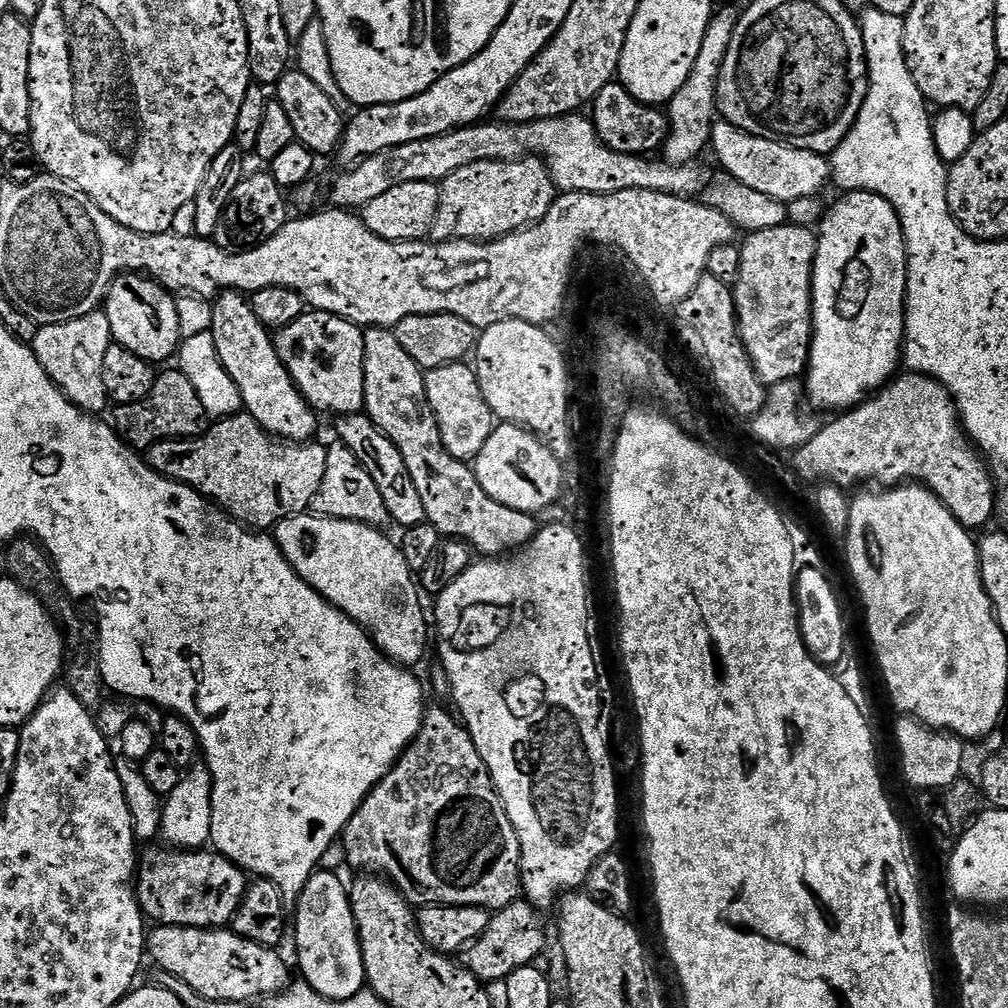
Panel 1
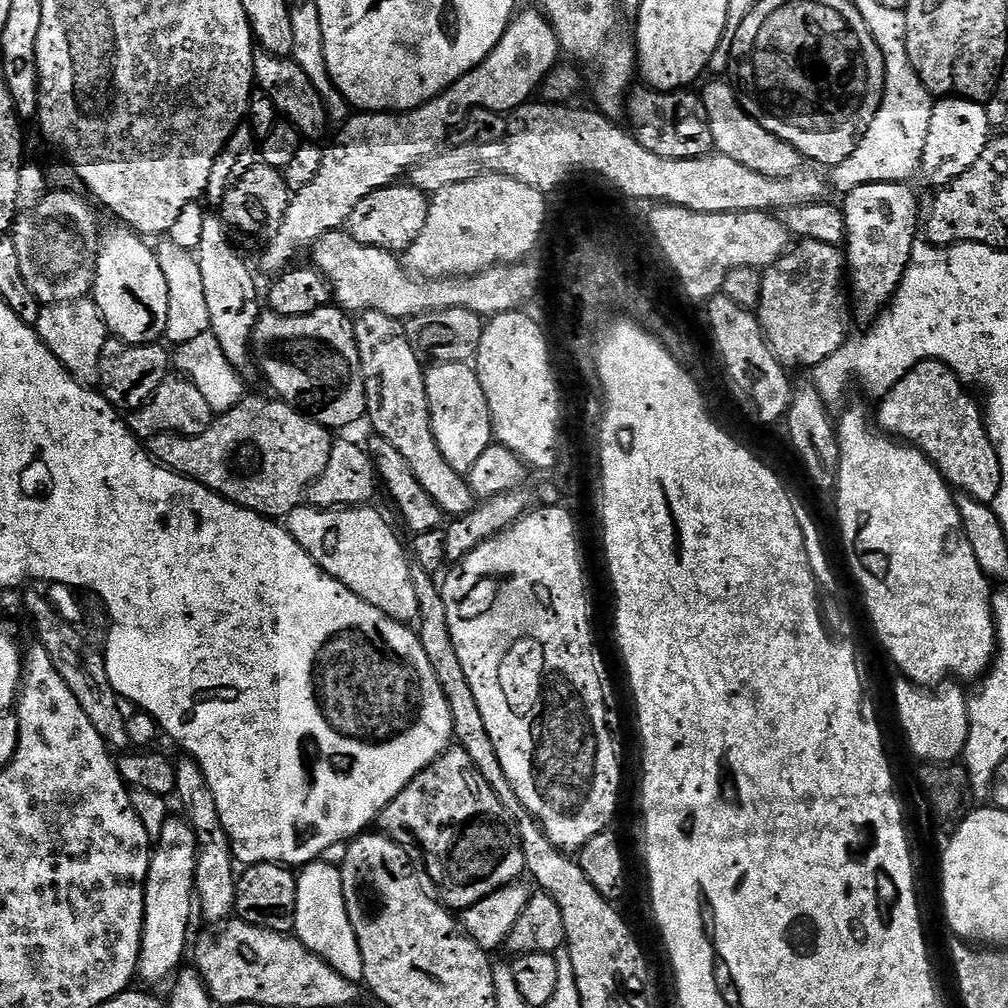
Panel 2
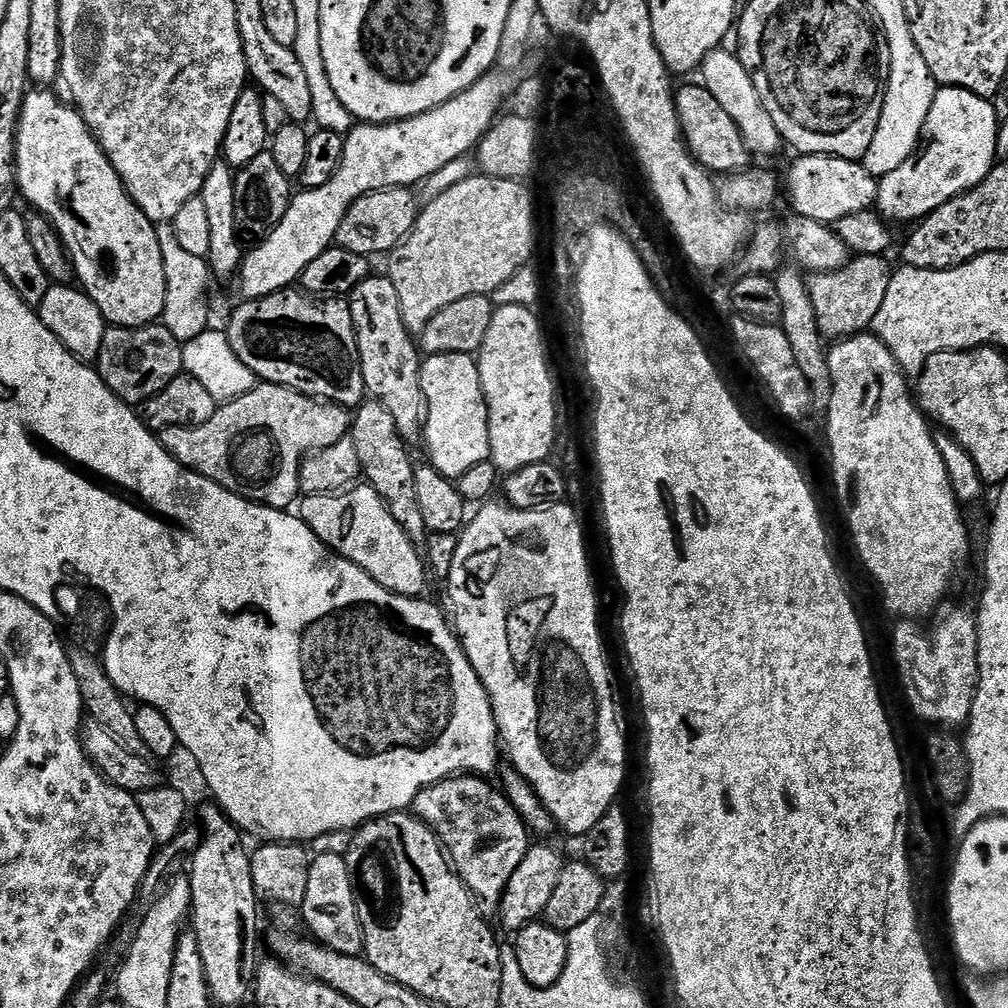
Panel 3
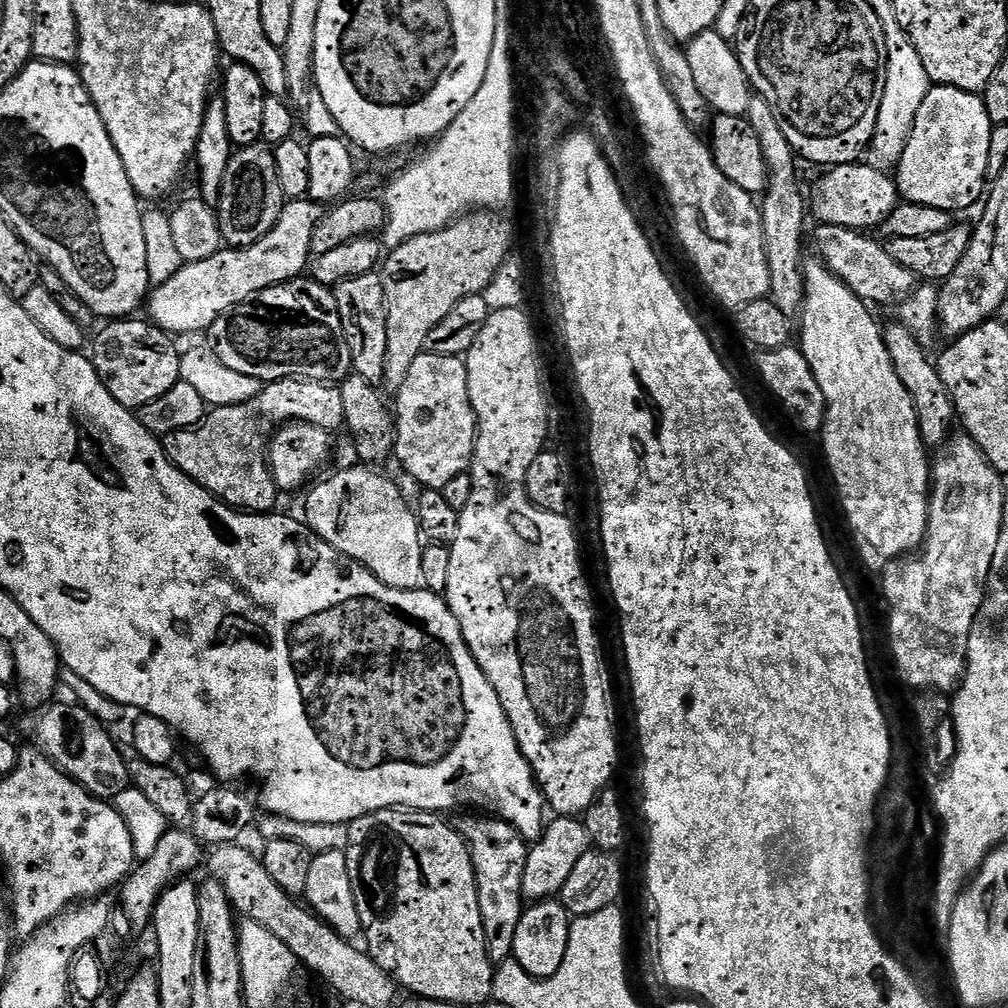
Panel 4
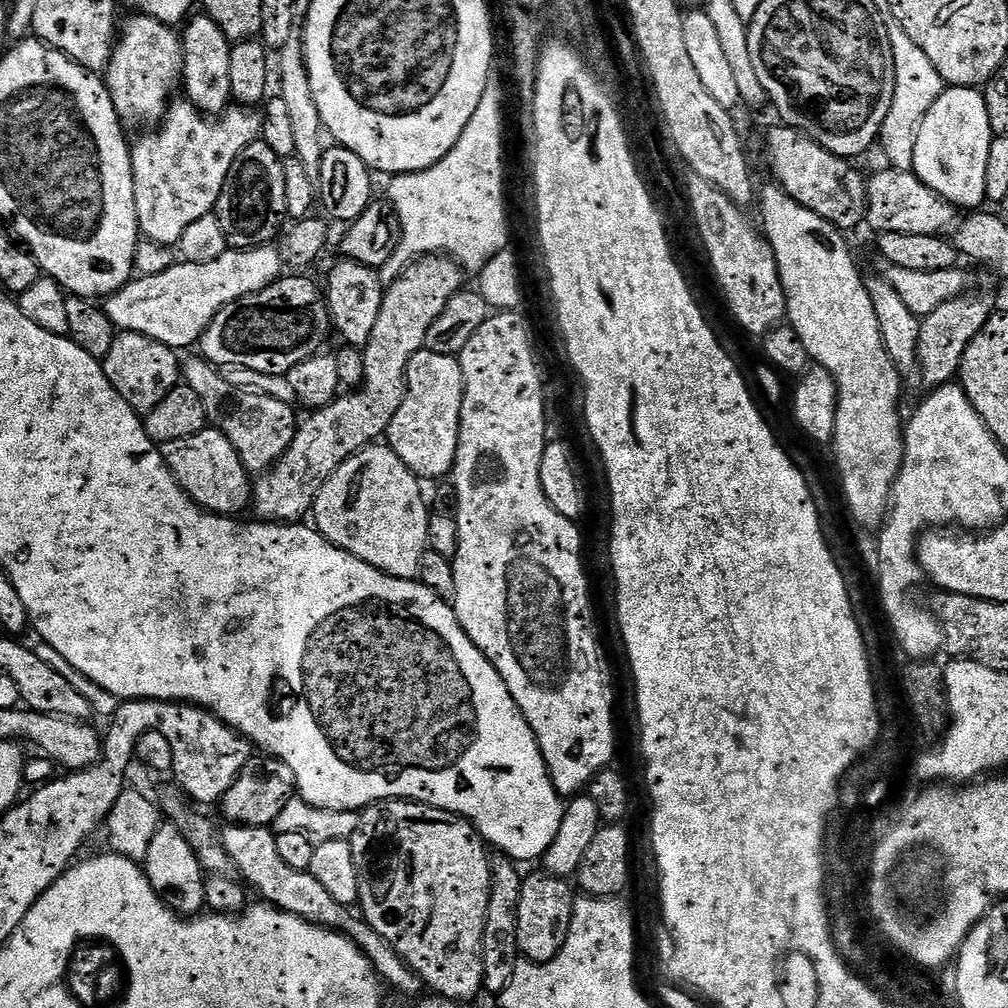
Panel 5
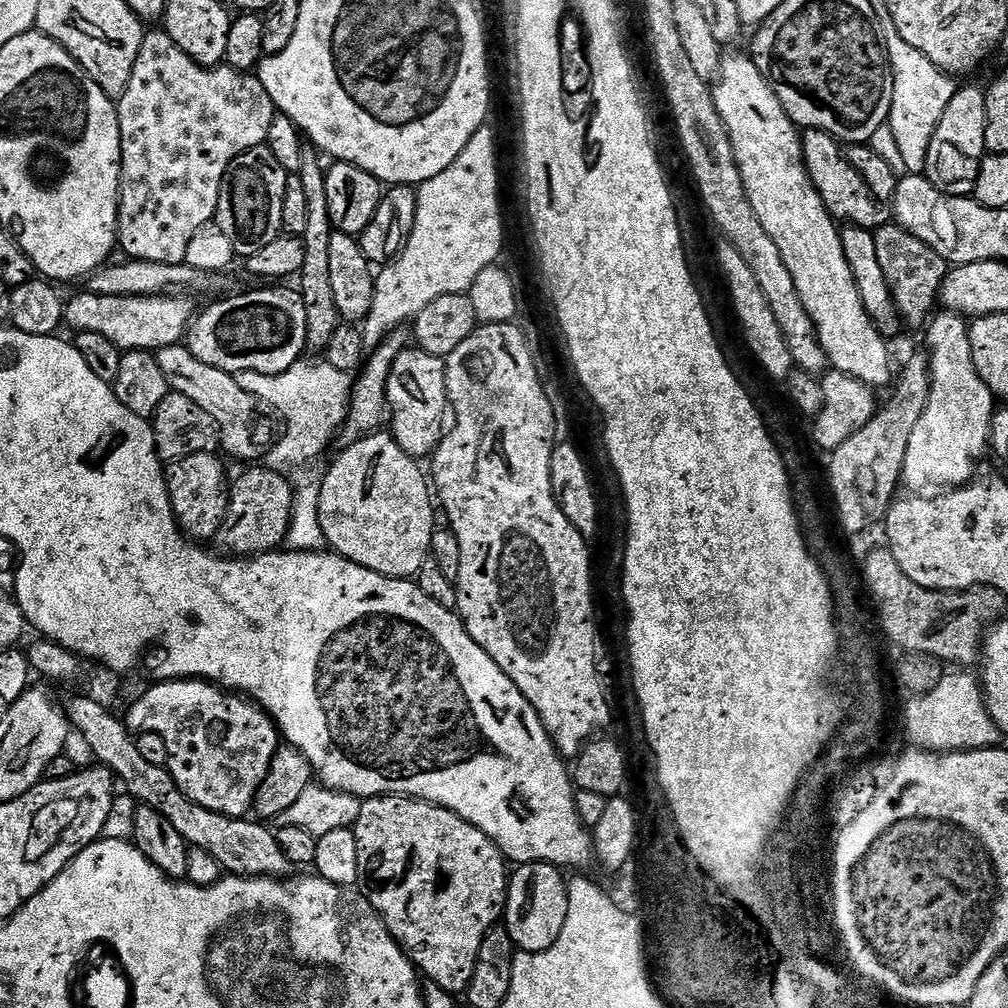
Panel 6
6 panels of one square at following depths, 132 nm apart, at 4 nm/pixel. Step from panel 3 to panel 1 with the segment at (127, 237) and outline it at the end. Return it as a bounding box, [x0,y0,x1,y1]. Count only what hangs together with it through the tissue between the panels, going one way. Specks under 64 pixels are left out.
[103,274,182,366]

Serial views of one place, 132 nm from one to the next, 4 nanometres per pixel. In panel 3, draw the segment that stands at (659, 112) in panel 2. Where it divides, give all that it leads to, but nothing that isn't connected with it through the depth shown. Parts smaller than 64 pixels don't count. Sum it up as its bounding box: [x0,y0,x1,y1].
[674,82,750,174]

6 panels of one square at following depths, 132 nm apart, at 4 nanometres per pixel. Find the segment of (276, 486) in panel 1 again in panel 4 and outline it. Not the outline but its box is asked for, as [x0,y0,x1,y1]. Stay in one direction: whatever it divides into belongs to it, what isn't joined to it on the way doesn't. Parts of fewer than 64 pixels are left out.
[162,376,345,514]

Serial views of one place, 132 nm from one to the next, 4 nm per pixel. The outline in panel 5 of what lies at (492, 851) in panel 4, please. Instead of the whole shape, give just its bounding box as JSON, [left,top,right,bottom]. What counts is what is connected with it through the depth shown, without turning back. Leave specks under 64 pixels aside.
[482,854,522,994]

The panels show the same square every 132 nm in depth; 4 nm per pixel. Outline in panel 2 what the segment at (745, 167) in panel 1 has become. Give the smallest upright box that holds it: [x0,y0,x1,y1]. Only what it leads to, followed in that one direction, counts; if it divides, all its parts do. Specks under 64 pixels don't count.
[702,83,802,178]

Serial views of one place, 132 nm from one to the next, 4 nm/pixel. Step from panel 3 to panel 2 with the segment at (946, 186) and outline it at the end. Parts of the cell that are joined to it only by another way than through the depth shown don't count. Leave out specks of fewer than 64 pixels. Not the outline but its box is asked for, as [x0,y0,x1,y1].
[842,98,990,318]

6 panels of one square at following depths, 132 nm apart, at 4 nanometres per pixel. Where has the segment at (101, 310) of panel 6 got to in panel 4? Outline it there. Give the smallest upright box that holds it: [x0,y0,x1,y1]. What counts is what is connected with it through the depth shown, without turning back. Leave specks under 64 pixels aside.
[146,198,321,334]

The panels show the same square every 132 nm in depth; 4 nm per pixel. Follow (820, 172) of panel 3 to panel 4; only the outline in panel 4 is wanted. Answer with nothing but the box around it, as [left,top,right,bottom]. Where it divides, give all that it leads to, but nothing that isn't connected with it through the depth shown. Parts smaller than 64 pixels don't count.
[816,162,898,230]

